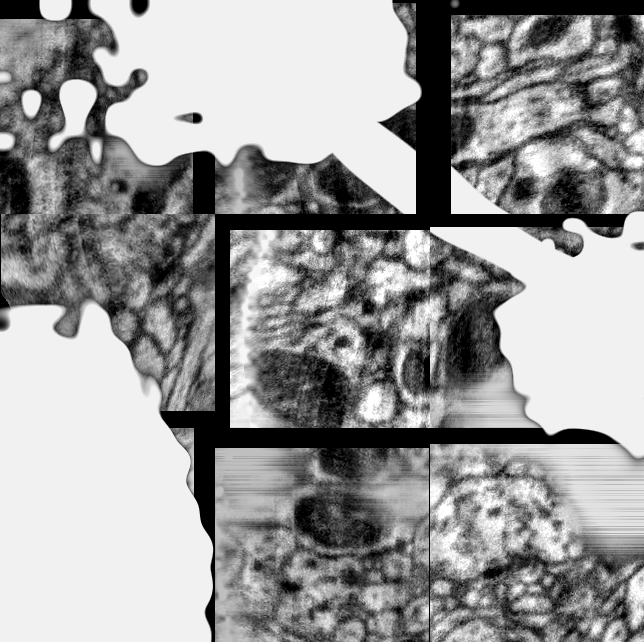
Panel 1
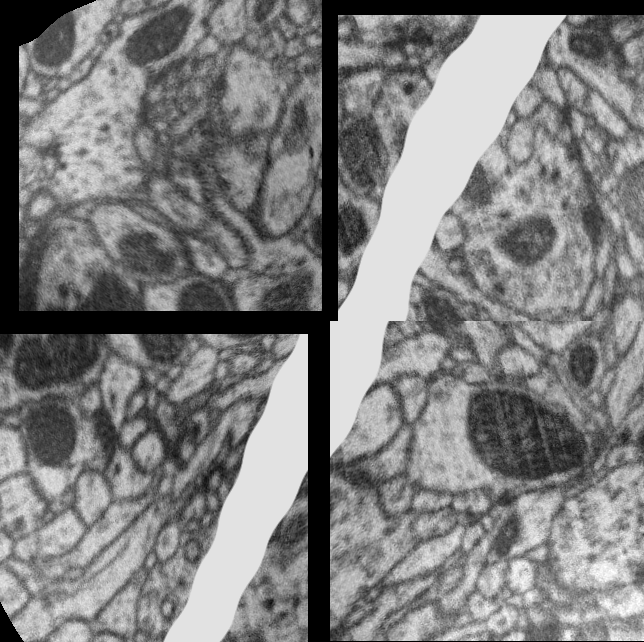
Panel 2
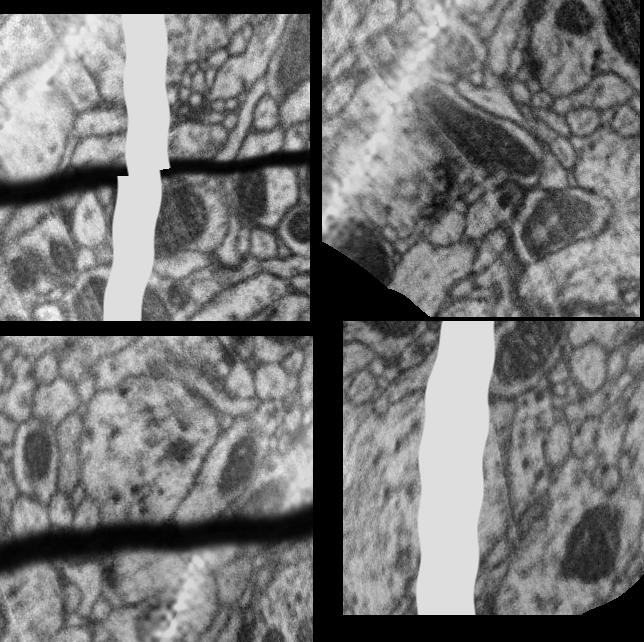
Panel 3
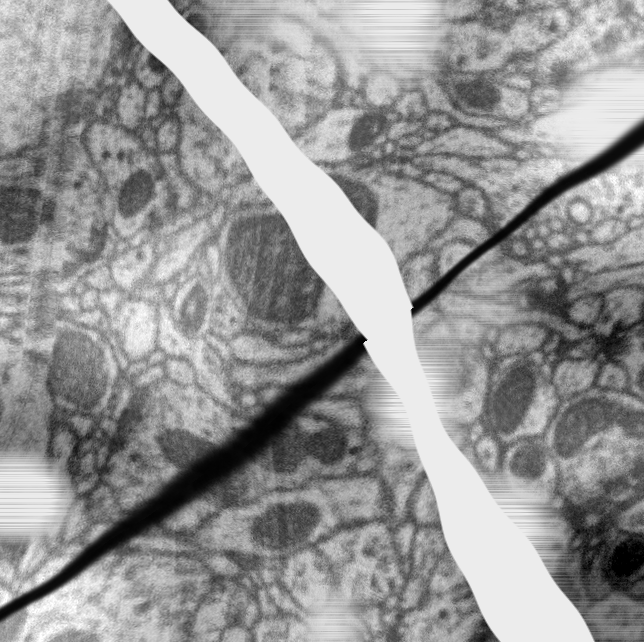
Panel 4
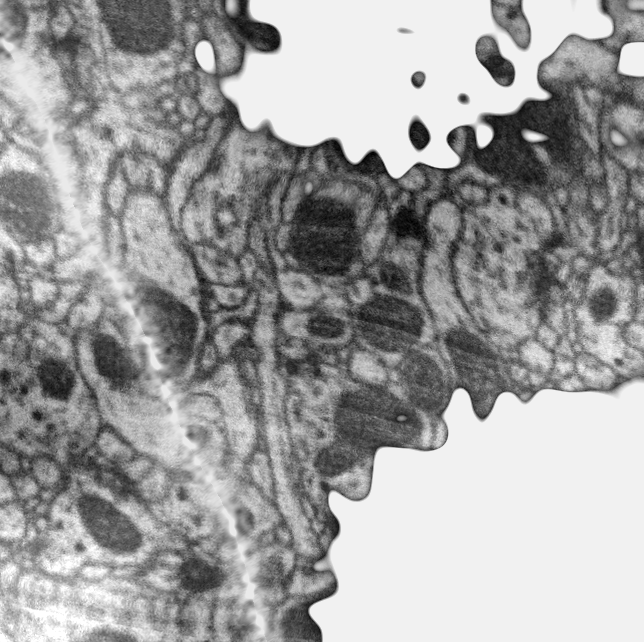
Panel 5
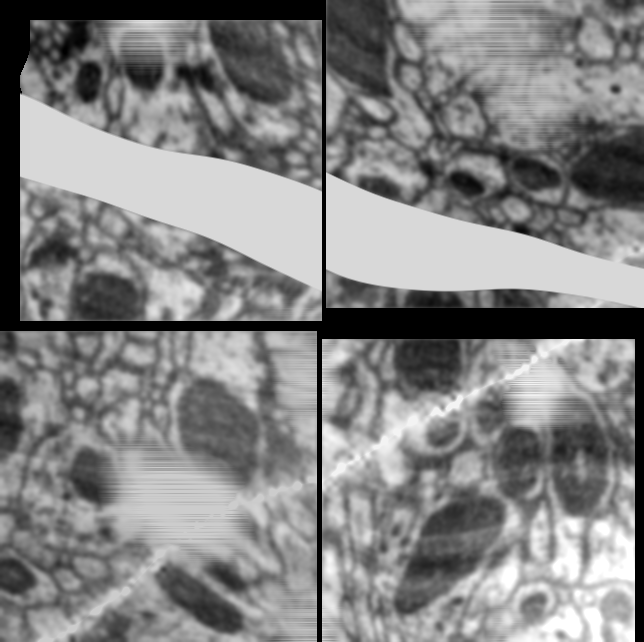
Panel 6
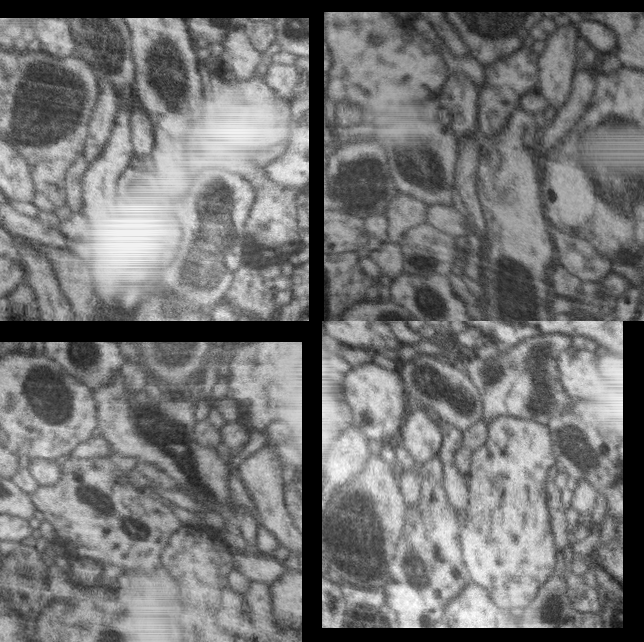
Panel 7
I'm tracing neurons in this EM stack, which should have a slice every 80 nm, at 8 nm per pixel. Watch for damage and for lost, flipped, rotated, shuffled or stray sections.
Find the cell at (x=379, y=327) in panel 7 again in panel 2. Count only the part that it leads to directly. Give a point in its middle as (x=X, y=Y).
(x=121, y=378)

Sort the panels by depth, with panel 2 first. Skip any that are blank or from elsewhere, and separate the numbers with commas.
2, 4, 3, 5, 6, 1, 7

